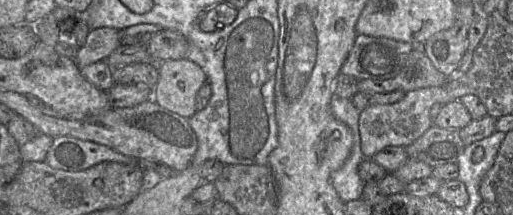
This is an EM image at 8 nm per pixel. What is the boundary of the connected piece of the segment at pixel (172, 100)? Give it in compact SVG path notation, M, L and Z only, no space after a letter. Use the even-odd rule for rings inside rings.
M186 58L154 63L157 63L159 78L153 88L153 100L189 119L197 111L195 99L201 86L207 83L206 74L198 64Z

